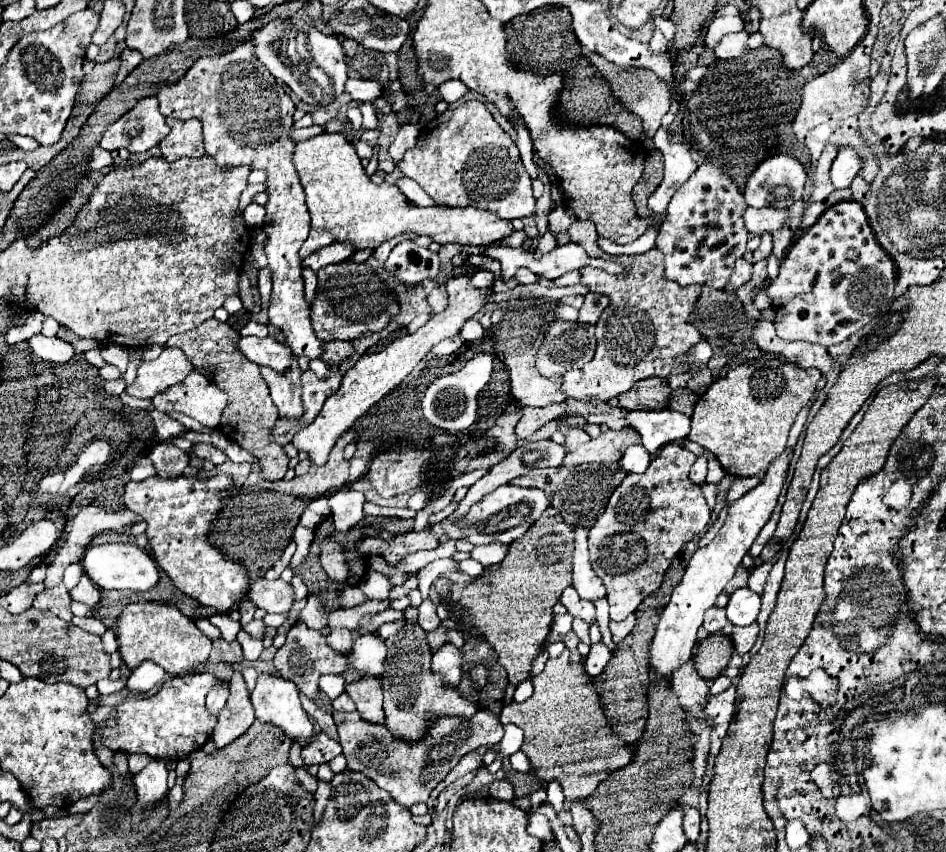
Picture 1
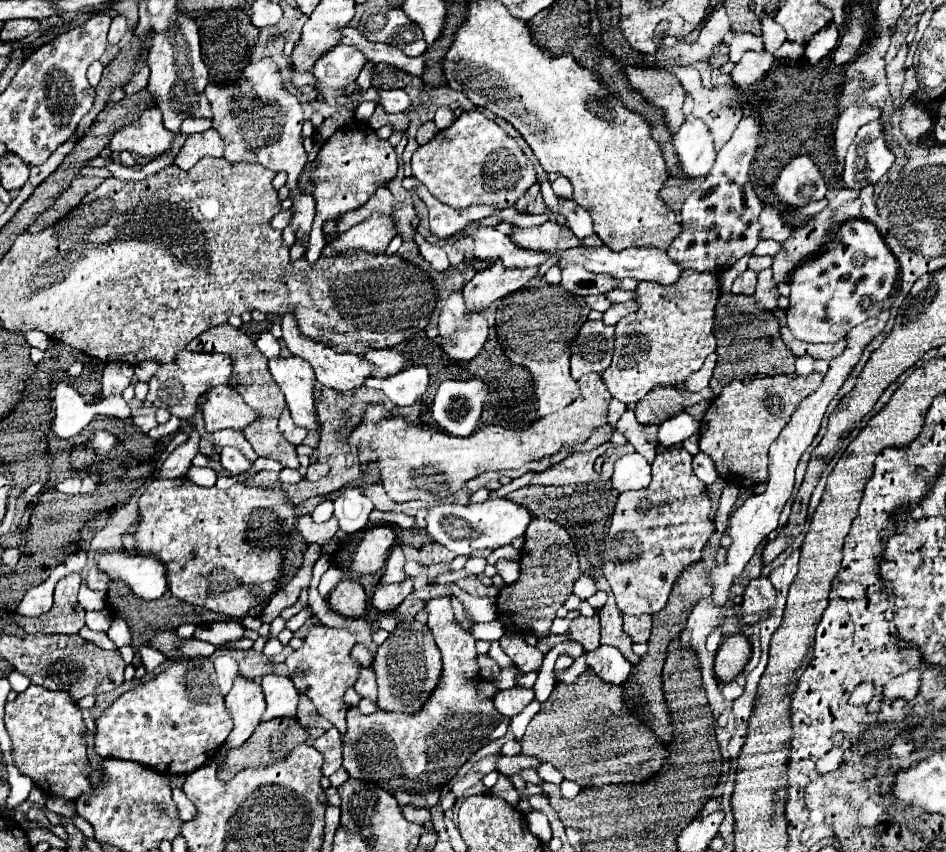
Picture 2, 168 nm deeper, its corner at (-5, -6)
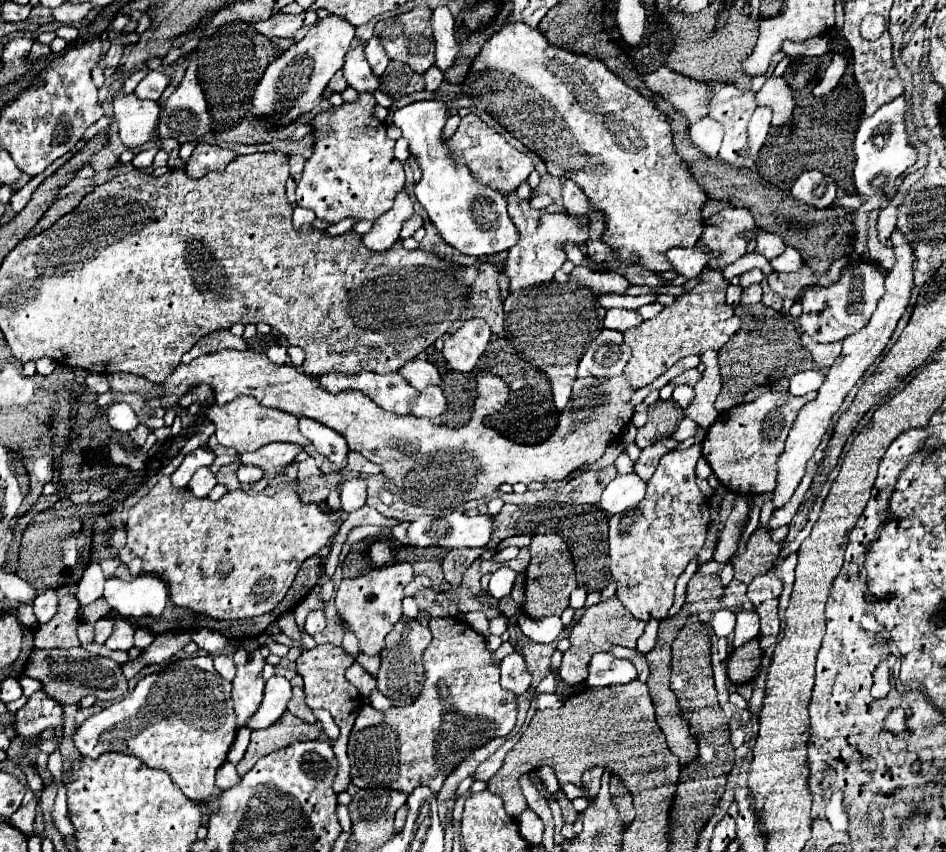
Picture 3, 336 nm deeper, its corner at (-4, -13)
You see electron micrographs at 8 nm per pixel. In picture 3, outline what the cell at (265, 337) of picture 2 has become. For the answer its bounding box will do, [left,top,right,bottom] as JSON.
[268,345,286,365]

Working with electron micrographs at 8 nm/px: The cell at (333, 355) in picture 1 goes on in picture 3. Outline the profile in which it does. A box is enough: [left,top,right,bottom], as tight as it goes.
[400,357,440,391]

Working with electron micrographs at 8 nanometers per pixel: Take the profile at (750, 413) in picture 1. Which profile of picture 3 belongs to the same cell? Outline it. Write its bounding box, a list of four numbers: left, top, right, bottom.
[702,391,816,497]

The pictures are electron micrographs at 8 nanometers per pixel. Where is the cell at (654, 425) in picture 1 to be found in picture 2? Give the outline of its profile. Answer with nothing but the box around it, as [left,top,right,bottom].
[657,412,699,446]

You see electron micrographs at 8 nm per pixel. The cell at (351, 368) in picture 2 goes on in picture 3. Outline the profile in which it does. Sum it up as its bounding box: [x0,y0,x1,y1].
[318,371,416,415]

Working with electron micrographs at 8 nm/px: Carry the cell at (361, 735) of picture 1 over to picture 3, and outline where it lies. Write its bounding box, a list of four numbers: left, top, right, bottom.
[348,617,516,795]

